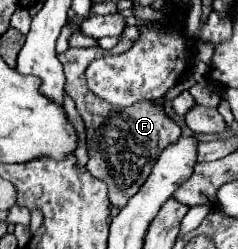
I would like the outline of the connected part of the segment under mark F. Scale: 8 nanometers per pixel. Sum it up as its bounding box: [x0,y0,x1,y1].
[58,37,180,208]

